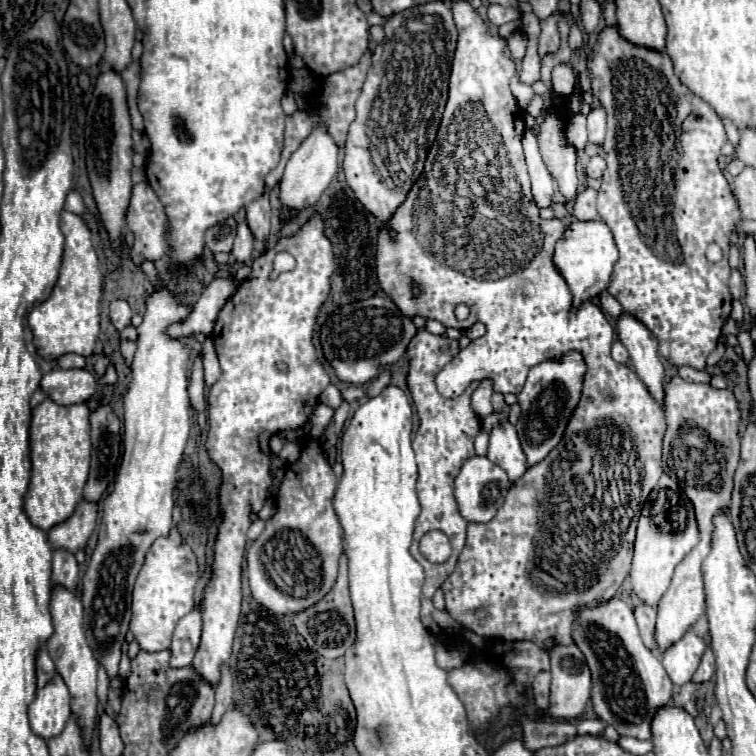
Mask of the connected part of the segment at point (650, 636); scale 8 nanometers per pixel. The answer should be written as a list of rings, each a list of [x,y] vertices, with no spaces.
[[[638,604],[638,606],[634,608],[634,616],[636,616],[638,628],[640,628],[640,636],[642,636],[644,646],[656,652],[656,650],[658,650],[658,644],[656,644],[656,638],[654,638],[656,610],[654,610],[654,608],[650,608],[648,604]]]

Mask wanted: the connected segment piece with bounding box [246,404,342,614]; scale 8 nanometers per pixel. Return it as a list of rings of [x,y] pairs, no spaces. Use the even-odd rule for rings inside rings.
[[[320,404],[310,416],[310,440],[300,458],[286,466],[284,480],[278,490],[276,514],[266,520],[264,532],[246,552],[248,582],[254,600],[274,614],[294,614],[316,604],[332,588],[338,574],[338,558],[342,554],[342,526],[332,506],[338,478],[324,458],[320,436],[332,420],[334,410]]]

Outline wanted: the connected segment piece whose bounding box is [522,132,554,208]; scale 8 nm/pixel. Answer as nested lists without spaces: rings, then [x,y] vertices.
[[[526,132],[522,138],[522,144],[524,144],[524,154],[526,154],[526,162],[528,162],[530,180],[532,180],[534,204],[538,208],[548,208],[552,204],[552,196],[554,196],[554,180],[552,180],[550,172],[546,172],[546,166],[542,164],[542,158],[538,152],[538,140],[536,140],[534,132]]]

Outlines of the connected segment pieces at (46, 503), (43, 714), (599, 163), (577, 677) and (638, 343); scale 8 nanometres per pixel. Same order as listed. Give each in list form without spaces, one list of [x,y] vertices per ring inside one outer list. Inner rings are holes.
[[[44,400],[32,410],[30,422],[30,484],[24,496],[24,512],[30,522],[48,532],[52,526],[68,520],[82,500],[82,488],[90,468],[90,410],[86,404],[58,406]]]
[[[56,676],[46,688],[38,690],[36,700],[28,708],[32,732],[46,742],[64,730],[72,714],[70,694],[66,688],[64,692],[60,692],[60,686],[62,686],[62,678]]]
[[[596,156],[596,158],[592,158],[590,160],[590,164],[588,164],[588,168],[586,168],[586,174],[590,176],[590,178],[600,178],[602,176],[602,172],[604,172],[604,160],[600,158],[600,156]]]
[[[556,644],[550,650],[550,664],[552,664],[552,690],[550,690],[550,708],[546,710],[550,716],[554,718],[576,718],[584,712],[588,700],[590,700],[590,688],[592,688],[592,680],[590,680],[590,670],[588,664],[582,656],[582,652],[578,650],[576,644]]]
[[[628,314],[618,318],[618,336],[630,352],[636,374],[646,384],[652,398],[664,406],[664,366],[658,358],[658,340],[654,340],[652,332],[642,322]]]

